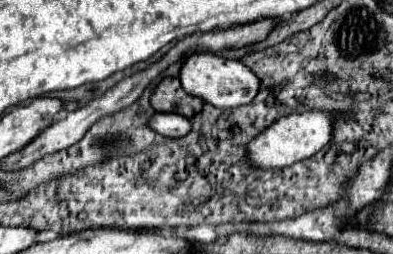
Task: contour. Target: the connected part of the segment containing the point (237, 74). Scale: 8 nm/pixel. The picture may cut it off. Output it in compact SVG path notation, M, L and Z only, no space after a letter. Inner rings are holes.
M193 53L185 59L181 67L181 85L189 95L195 95L203 99L209 105L215 105L219 109L237 109L243 105L249 105L259 91L259 81L253 75L251 69L247 69L241 61L225 59L215 53Z

